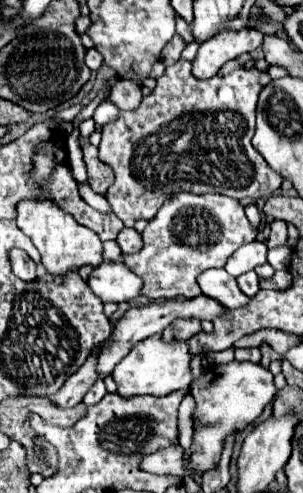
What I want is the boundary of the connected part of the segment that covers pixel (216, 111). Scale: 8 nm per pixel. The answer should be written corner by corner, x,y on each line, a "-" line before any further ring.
177,60
175,64
167,66
165,68
165,74
161,78
157,78
157,86
155,90
143,98
143,102
139,104
137,110
131,110
131,112
121,112
119,118
113,122
113,124
107,124
103,126
103,140
99,144
99,158
109,164
113,170
115,170
115,182
113,186
107,190
105,198
109,200
113,212
123,220
125,226
133,226
137,220
145,218
145,220
151,220
157,210
161,208
161,204
165,202
165,198
169,194
175,194
175,192
193,192
193,194
207,194
207,192
215,192
215,194
223,194
223,196
231,196
231,198
237,198
237,200
243,200
243,198
253,198
253,200
259,200
259,198
267,198
271,196
273,192
277,192
281,188
281,182
283,178
265,162
265,158
253,148
251,144
251,138
253,138
253,132
255,132
255,106
257,106
257,94
259,90
269,82
271,78
257,70
257,68
251,68
251,70
245,70
241,62
227,62
213,78
207,78
207,80
199,80
193,76
191,72
191,62
187,60

